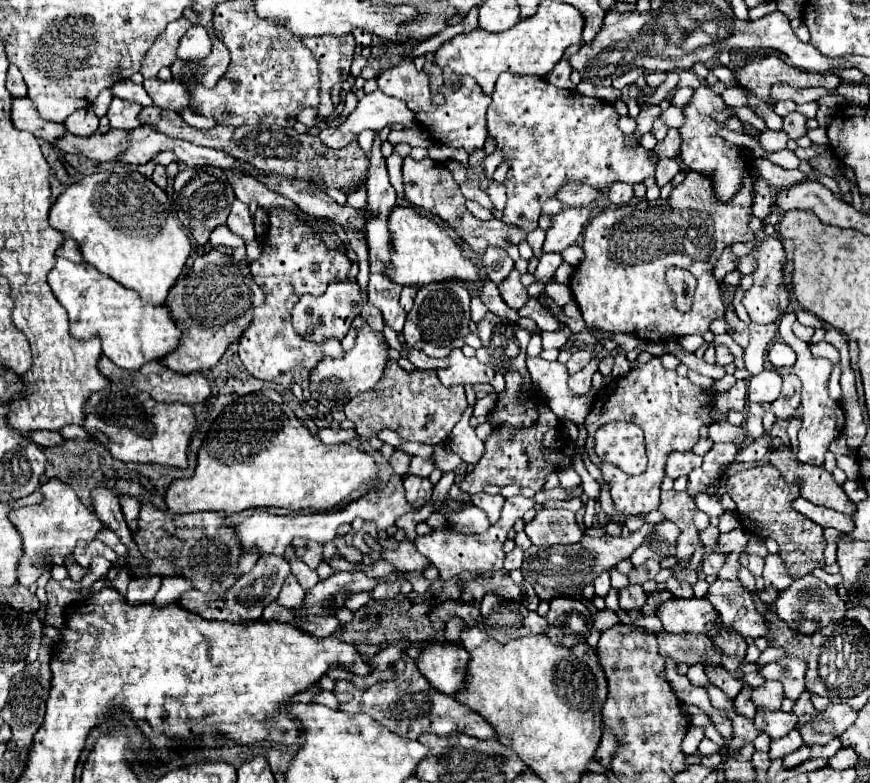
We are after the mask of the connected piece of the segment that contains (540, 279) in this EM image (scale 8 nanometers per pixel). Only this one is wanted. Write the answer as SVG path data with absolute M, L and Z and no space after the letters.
M543 253L541 261L537 265L537 271L535 271L535 281L537 283L551 283L555 269L561 265L561 261L563 261L563 257L557 253Z

